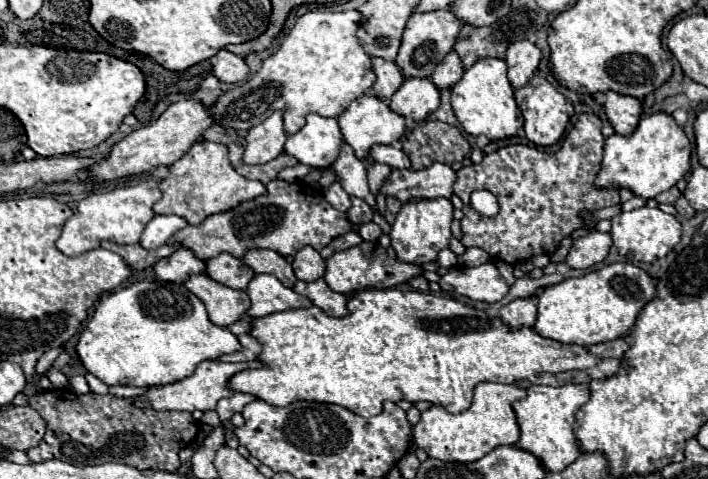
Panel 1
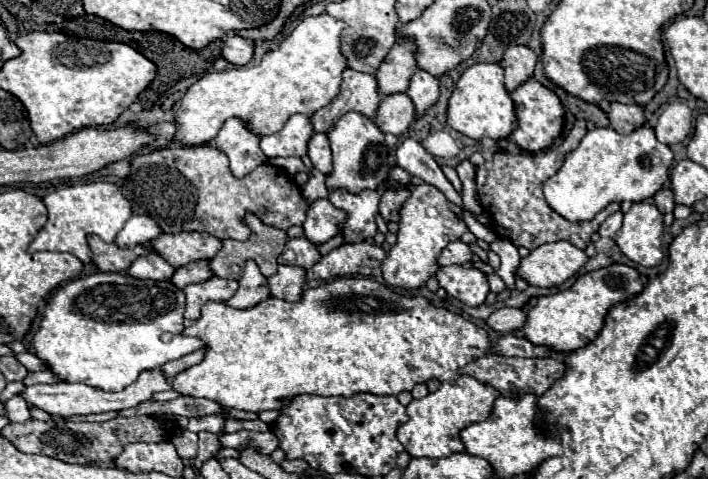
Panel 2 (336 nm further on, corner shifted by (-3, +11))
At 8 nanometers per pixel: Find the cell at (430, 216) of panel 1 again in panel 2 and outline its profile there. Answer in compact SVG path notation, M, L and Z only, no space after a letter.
M425 183L417 185L401 209L397 243L391 247L385 261L381 263L385 283L391 287L409 289L409 291L421 289L431 277L435 277L439 269L437 257L441 255L441 251L451 241L461 239L465 231L467 231L467 225L463 221L463 209L459 205L453 205L451 201L447 201L447 197L433 185L425 185Z

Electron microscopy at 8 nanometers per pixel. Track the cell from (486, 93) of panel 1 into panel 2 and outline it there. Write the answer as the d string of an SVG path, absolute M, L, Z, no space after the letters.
M477 63L469 67L457 81L455 91L451 93L449 107L447 107L447 123L455 131L471 137L471 139L483 139L491 137L495 141L505 139L513 133L517 125L513 101L503 85L503 69L495 63Z

